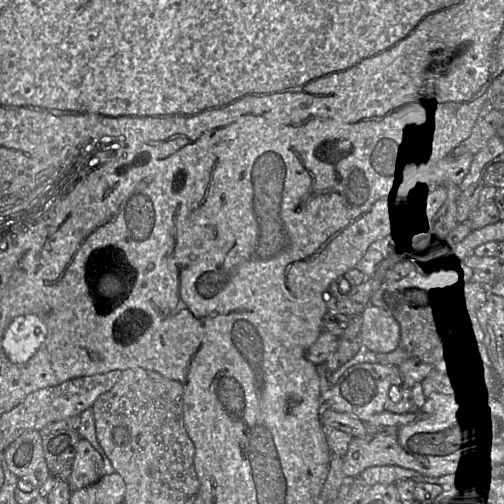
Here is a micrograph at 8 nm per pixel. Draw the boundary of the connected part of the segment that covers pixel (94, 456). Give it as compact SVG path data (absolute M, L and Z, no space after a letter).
M80 438L68 479L71 491L90 486L103 475L103 461L100 455L87 440Z

